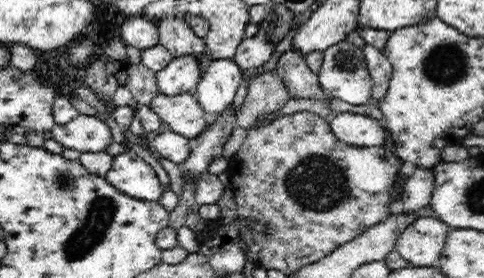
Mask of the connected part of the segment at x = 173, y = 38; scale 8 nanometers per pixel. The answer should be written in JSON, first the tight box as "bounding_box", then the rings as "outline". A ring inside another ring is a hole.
{"bounding_box":[158,16,212,79],"outline":[[[182,16],[159,20],[158,38],[160,44],[168,49],[174,58],[195,56],[200,64],[201,79],[212,59],[204,39],[195,35]]]}

